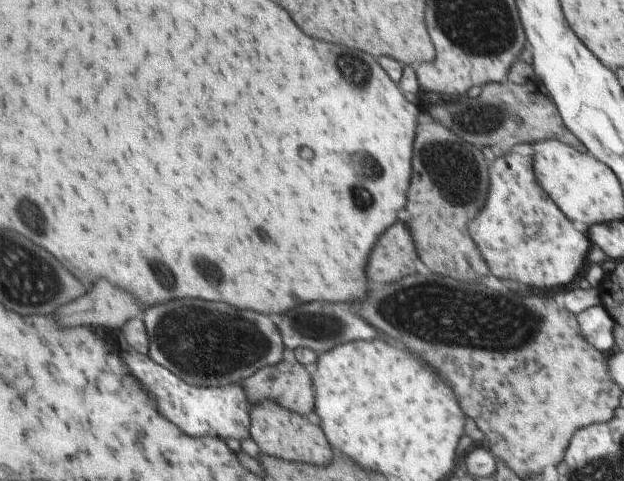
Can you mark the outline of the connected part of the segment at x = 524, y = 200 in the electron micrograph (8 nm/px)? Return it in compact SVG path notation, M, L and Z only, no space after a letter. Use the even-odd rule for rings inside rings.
M507 153L491 161L491 199L487 207L479 211L479 219L471 223L471 235L491 267L491 275L497 279L515 279L535 289L565 287L573 281L579 271L589 241L583 233L575 231L573 225L563 217L555 203L545 195L533 177L531 155L521 156Z

